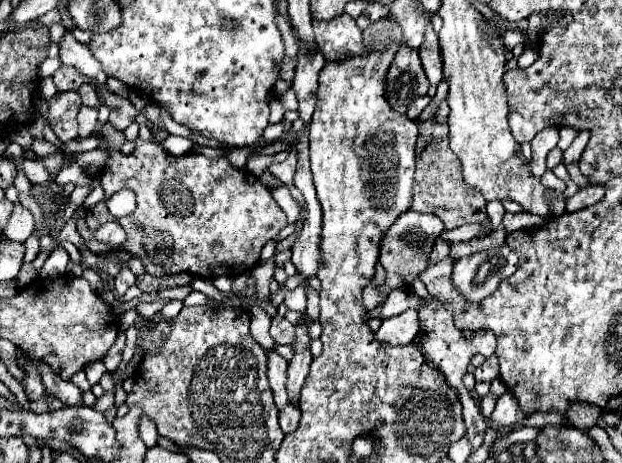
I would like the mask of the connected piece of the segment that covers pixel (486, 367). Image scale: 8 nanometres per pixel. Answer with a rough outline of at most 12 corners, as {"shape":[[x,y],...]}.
{"shape":[[496,354],[474,370],[476,382],[492,382],[498,376]]}

